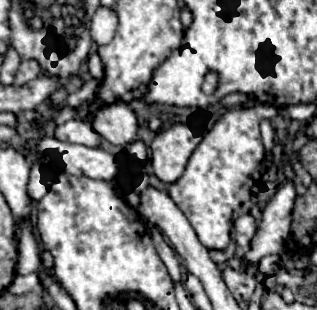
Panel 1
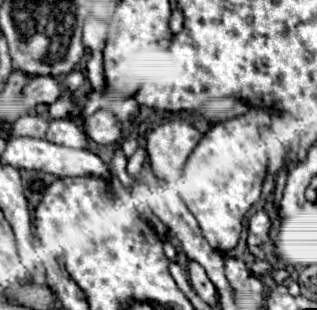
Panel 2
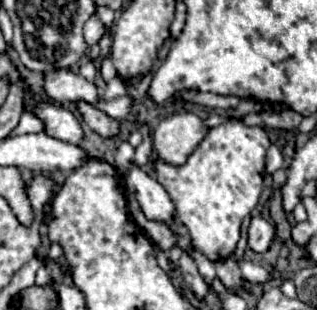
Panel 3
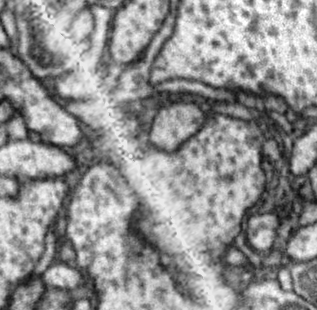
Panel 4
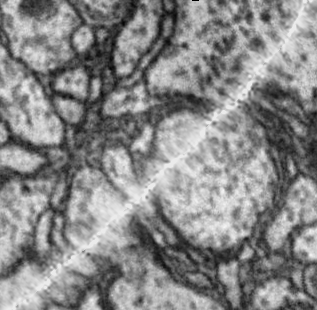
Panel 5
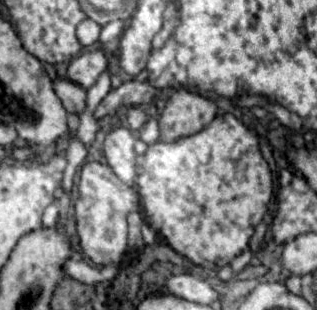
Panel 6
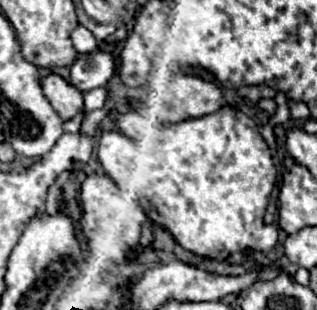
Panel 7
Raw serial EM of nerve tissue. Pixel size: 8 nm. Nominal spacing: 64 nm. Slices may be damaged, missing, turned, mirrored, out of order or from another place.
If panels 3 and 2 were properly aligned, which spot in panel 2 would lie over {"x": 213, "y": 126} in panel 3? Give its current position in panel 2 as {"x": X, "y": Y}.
{"x": 207, "y": 130}

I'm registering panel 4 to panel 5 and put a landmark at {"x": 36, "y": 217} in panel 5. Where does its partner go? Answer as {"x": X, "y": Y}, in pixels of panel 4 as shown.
{"x": 46, "y": 217}

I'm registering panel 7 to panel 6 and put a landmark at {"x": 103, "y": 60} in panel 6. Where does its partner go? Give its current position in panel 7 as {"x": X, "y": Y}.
{"x": 99, "y": 69}

